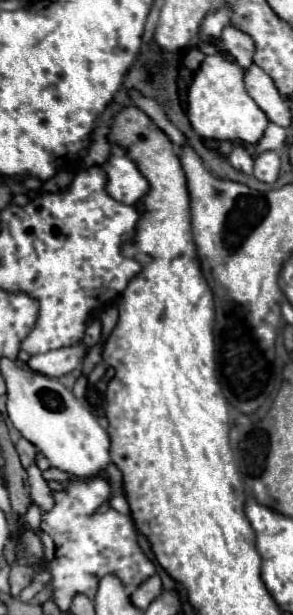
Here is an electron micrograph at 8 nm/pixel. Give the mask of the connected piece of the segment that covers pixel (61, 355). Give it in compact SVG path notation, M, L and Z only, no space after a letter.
M78 343L78 345L62 347L62 349L44 353L44 355L34 355L34 357L30 357L28 365L36 373L42 373L48 377L62 377L62 375L68 375L74 369L78 369L78 365L86 357L86 353L88 353L88 347L84 343Z

